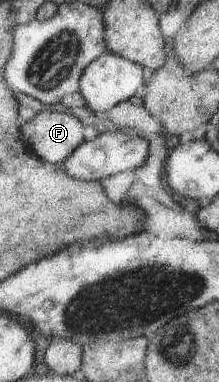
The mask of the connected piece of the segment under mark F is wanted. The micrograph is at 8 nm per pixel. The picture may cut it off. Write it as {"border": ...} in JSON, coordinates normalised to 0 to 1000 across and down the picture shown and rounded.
{"border":[[[201,288],[96,330],[96,351],[169,408],[256,432],[384,372],[379,330],[315,291]]]}

